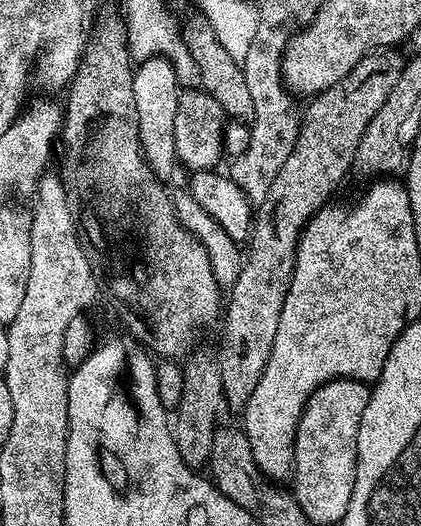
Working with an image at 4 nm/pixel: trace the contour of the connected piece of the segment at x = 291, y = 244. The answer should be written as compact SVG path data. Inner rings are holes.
M375 51L361 59L335 87L317 94L308 102L309 107L304 108L293 151L275 176L267 197L258 204L247 243L247 260L241 266L237 282L231 286L230 293L233 294L230 297L228 294L227 304L223 309L225 338L221 341L219 372L223 401L228 408L230 405L237 411L244 410L246 403L251 399L251 391L259 387L259 379L263 375L265 364L271 355L271 347L275 343L275 331L279 327L279 315L283 311L283 299L287 299L287 291L293 278L293 268L297 262L297 243L301 232L313 214L332 198L331 193L345 173L350 172L354 151L358 149L367 124L371 123L371 119L387 101L387 96L391 95L391 90L398 83L404 69L404 62L404 56L401 57L397 51Z

